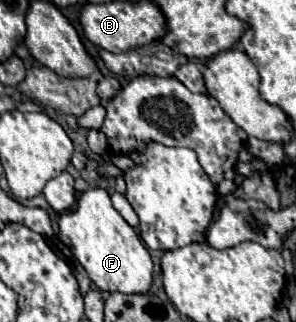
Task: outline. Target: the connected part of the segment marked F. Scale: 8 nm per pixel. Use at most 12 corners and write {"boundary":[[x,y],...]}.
{"boundary":[[103,188],[59,218],[101,292],[145,294],[153,260]]}

